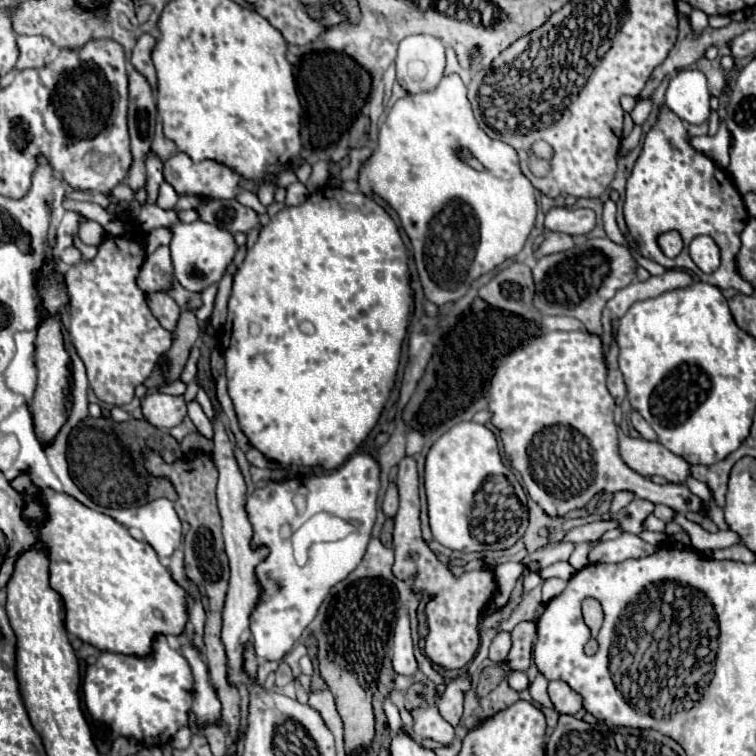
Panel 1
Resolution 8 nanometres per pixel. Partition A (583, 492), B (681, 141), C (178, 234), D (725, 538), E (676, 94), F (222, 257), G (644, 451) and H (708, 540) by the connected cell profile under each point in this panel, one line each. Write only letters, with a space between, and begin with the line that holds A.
A
B
C F
D H
E
G

